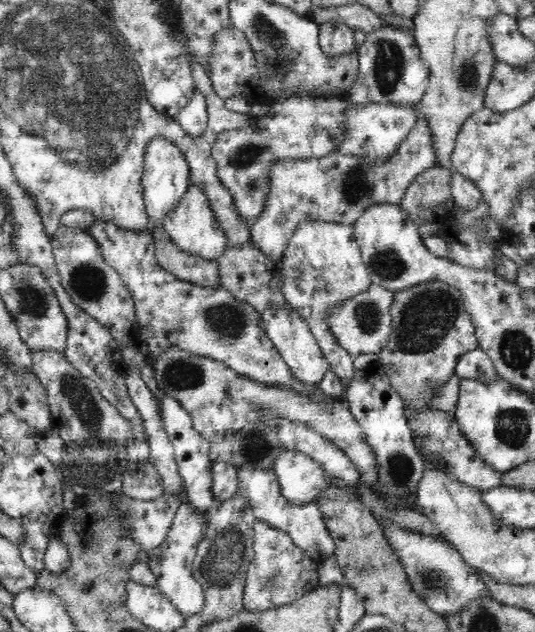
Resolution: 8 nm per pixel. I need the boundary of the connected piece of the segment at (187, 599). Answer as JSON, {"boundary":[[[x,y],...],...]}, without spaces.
{"boundary":[[[183,501],[177,509],[176,517],[168,531],[167,537],[156,549],[149,553],[148,564],[156,578],[156,588],[172,601],[185,616],[200,613],[205,605],[205,596],[200,582],[192,575],[193,561],[197,547],[204,537],[205,523],[199,517],[198,511],[187,501]]]}

